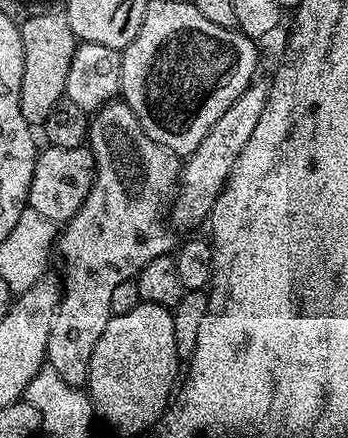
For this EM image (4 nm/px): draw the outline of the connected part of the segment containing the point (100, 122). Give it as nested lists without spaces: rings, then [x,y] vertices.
[[[120,98],[99,108],[88,125],[86,144],[96,163],[96,177],[92,180],[90,194],[86,194],[82,206],[67,220],[58,236],[58,253],[64,259],[64,280],[60,305],[56,308],[56,317],[48,335],[46,357],[50,367],[68,384],[75,386],[87,385],[90,354],[94,354],[94,342],[102,338],[102,330],[106,330],[106,322],[110,322],[113,315],[110,294],[114,294],[118,282],[135,278],[146,262],[169,255],[178,244],[166,219],[166,205],[178,184],[178,164],[175,164],[173,153],[161,148],[154,138],[146,134],[146,130],[142,130],[134,110],[130,110],[130,106]]]

